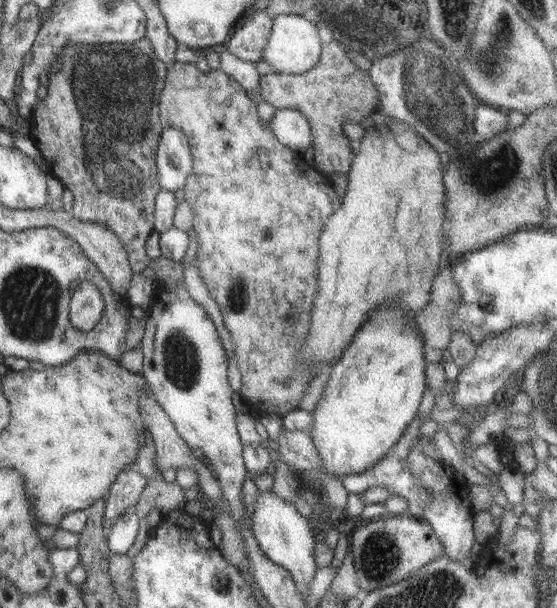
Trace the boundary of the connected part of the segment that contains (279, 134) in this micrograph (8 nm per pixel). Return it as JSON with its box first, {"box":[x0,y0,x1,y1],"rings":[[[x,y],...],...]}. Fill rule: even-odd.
{"box":[269,109,312,155],"rings":[[[276,109],[269,127],[278,142],[295,154],[301,155],[312,145],[312,128],[309,118],[300,110]]]}

